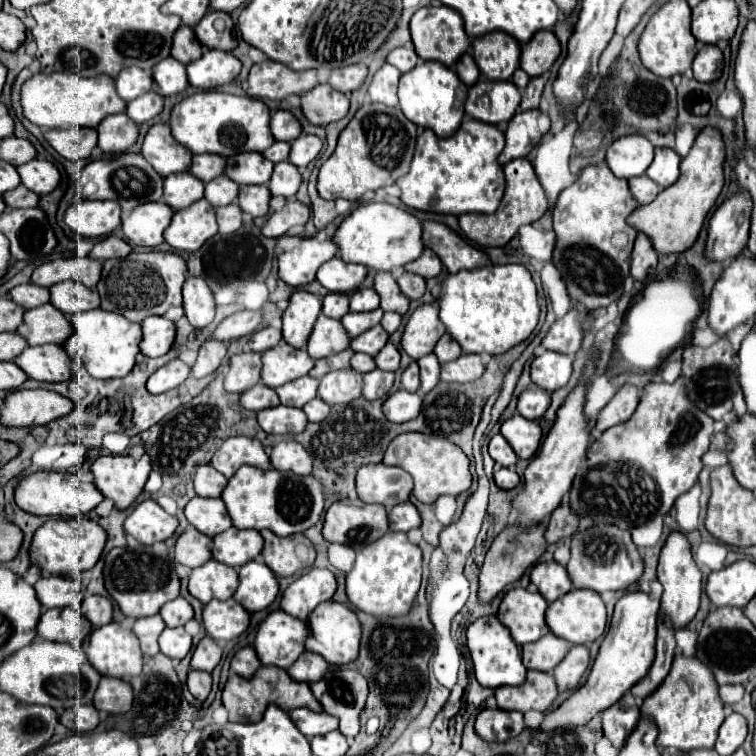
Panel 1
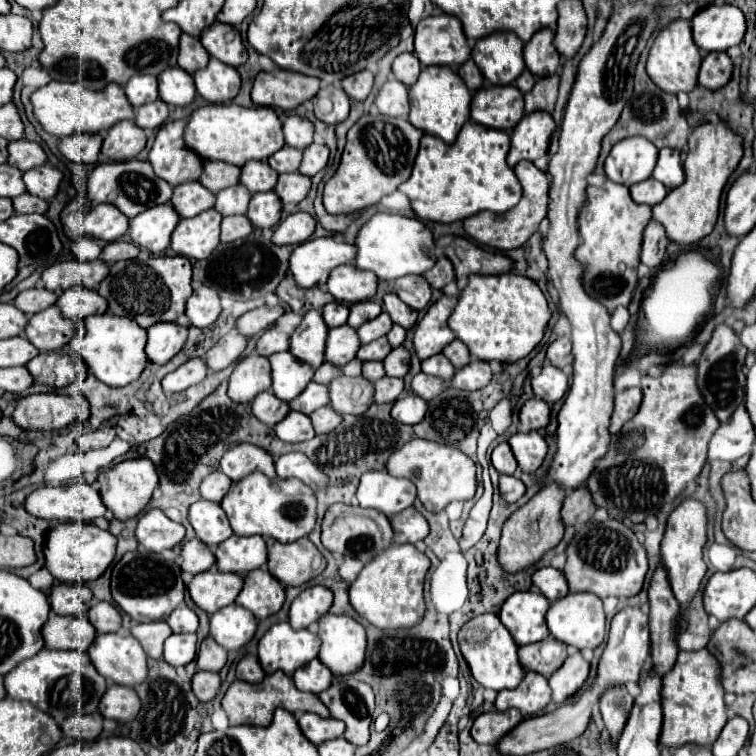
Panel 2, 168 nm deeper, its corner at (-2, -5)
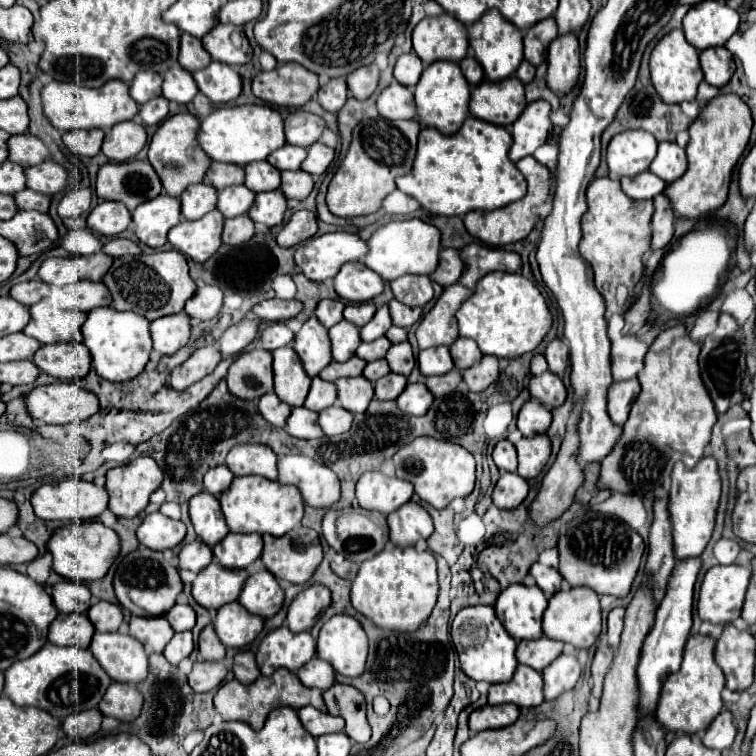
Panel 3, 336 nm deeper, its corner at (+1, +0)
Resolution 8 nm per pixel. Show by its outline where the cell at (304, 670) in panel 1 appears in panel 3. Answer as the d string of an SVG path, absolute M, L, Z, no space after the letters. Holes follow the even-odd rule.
M314 657L312 661L308 661L300 671L298 671L298 677L304 685L308 687L316 687L316 689L330 689L332 683L334 683L334 667L328 663L328 661L322 661L318 657Z

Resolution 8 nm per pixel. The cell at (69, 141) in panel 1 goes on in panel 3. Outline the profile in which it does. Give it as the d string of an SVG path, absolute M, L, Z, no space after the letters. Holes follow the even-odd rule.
M90 129L90 131L68 131L62 135L66 147L74 155L86 155L94 157L100 153L102 141L104 141L104 131L102 129Z

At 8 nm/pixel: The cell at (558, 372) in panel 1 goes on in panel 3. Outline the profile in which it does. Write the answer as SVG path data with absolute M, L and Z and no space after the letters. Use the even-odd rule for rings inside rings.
M550 371L530 377L528 391L530 391L530 395L534 399L538 399L548 409L560 407L568 397L568 391L566 391L562 379L558 375L554 375L554 373L550 373Z

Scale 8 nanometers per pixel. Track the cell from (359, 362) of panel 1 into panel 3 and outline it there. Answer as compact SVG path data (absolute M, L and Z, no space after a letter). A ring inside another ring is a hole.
M386 359L372 361L372 363L368 363L366 369L364 369L364 377L366 377L368 381L372 381L372 383L376 383L380 377L384 377L384 375L388 375L388 373L390 373L390 367L388 367Z

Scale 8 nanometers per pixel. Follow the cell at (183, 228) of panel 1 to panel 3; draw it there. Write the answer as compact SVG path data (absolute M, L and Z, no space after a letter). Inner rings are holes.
M214 209L198 221L178 223L168 233L168 241L182 255L192 257L198 263L204 263L222 245L222 239L220 239L222 225L224 225L224 215L218 209Z

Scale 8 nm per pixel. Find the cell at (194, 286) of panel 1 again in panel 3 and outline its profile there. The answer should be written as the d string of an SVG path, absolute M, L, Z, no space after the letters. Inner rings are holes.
M202 285L196 289L194 297L186 301L186 313L196 321L210 321L222 309L222 289L216 285Z

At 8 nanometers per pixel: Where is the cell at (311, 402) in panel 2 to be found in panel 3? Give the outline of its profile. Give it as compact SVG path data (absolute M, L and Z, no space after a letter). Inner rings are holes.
M314 377L304 407L318 413L318 411L324 411L326 407L332 407L334 401L336 401L336 385L330 381L324 381L320 377Z

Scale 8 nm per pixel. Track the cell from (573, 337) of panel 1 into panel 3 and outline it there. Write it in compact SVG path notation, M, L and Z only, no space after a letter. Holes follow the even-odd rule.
M562 339L550 341L548 347L546 347L546 351L544 351L544 355L546 355L548 367L550 367L552 373L562 375L566 371L568 361L570 361L570 349L568 349L566 341L562 341Z

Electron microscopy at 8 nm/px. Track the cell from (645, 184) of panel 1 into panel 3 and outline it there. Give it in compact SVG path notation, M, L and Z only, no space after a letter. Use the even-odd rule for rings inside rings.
M644 171L636 177L620 177L620 185L630 199L654 199L666 189L666 183L650 171Z

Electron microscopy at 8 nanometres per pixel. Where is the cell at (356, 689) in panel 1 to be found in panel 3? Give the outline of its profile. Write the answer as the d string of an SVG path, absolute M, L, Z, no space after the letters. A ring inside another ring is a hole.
M334 683L328 691L324 691L324 701L330 715L344 717L344 731L352 741L366 743L370 739L370 725L366 721L366 701L358 689Z

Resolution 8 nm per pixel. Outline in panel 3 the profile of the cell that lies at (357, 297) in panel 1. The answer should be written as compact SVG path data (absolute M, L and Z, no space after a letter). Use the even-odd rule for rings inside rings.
M348 303L344 309L344 319L354 323L356 327L364 327L376 313L372 303Z

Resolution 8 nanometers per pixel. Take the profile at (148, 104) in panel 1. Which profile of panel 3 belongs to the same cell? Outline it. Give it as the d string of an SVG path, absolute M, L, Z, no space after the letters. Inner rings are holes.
M156 97L144 105L140 105L140 113L142 121L146 125L158 125L168 117L168 101L164 97Z

